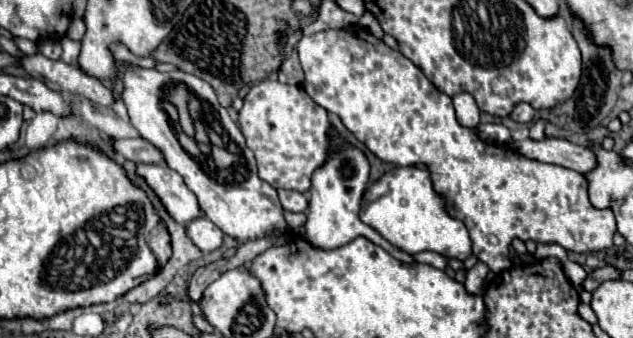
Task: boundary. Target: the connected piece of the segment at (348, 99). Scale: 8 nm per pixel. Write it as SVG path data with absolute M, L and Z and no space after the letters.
M352 26L352 28L340 28L340 30L324 30L324 32L316 32L312 36L302 36L298 40L298 58L300 58L300 64L302 64L302 70L306 74L306 80L304 80L304 90L306 94L316 102L320 104L322 108L338 114L344 122L344 126L362 142L366 144L366 148L370 152L374 152L380 160L384 162L392 162L396 166L410 166L410 164L418 164L418 162L424 162L430 170L430 176L432 176L432 184L434 184L434 190L438 194L442 194L446 198L446 210L452 218L458 218L464 222L464 226L468 228L470 232L470 240L472 240L472 252L488 264L488 268L496 274L504 272L508 268L508 248L510 248L510 242L512 238L520 238L520 240L534 240L534 242L556 242L560 246L564 246L566 250L572 250L572 252L580 252L580 254L586 254L586 252L598 252L598 250L606 250L612 246L612 236L616 232L616 220L614 220L614 214L610 208L604 208L604 210L598 210L590 204L588 200L588 180L584 178L584 174L580 172L574 172L574 170L568 170L564 166L556 166L556 164L546 164L546 162L536 162L536 160L530 160L530 158L524 158L518 150L514 148L506 148L506 146L496 146L496 144L488 144L484 142L476 130L472 128L466 128L466 126L460 126L456 116L454 116L454 106L452 106L452 98L446 96L444 92L440 92L424 74L422 70L412 64L404 54L400 54L398 50L392 50L388 48L382 40L378 40L376 36L368 34L364 28L360 26Z

